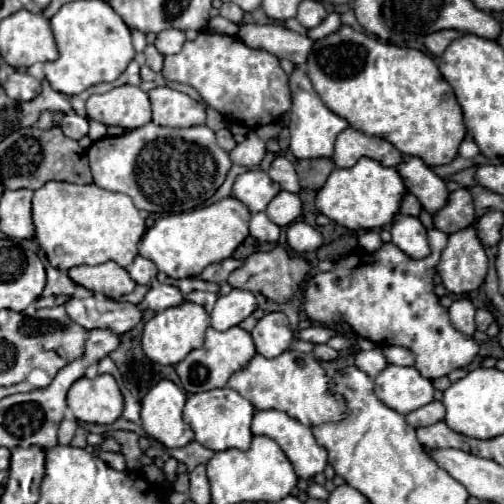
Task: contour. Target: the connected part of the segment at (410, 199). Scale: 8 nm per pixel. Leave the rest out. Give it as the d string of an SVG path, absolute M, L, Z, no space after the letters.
M407 193L407 195L403 197L403 201L401 201L401 209L399 209L399 213L417 217L417 215L419 215L419 211L421 211L421 203L417 201L417 197L415 197L415 195Z

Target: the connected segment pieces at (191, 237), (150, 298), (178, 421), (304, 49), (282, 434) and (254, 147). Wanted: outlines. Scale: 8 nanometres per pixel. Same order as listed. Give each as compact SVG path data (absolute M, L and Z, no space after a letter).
M235 197L219 199L209 207L201 207L189 213L161 217L149 227L139 241L139 255L151 259L159 271L173 279L199 277L201 271L217 261L229 259L233 251L249 235L251 211Z
M155 283L147 295L145 295L145 305L153 311L163 311L167 307L175 307L183 303L183 295L177 287L173 285L163 285L163 283Z
M163 379L141 401L141 427L165 447L183 447L193 439L193 429L181 419L187 393Z
M241 23L237 37L253 49L265 49L279 59L289 59L295 65L303 65L313 49L313 39L277 23Z
M257 411L253 417L253 423L251 423L251 431L253 431L253 435L267 435L273 441L277 441L279 447L283 449L283 453L287 455L287 459L291 461L297 477L301 477L301 479L315 477L327 465L327 451L317 443L311 427L305 427L303 423L291 419L283 411Z
M249 133L241 143L235 145L235 149L229 151L229 157L237 165L255 167L255 165L259 165L263 161L265 153L267 153L265 143L255 133Z

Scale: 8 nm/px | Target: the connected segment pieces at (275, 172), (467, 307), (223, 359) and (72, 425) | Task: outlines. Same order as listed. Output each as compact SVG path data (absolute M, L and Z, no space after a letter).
M283 155L275 157L275 161L273 161L273 165L271 165L271 169L267 173L269 173L269 177L273 181L277 181L281 185L281 189L285 189L289 193L299 193L301 187L299 187L297 173L295 173L293 163L287 157L283 157Z
M469 299L453 301L453 305L449 307L449 317L451 317L451 323L457 331L461 331L465 335L473 335L473 331L475 331L475 307Z
M213 327L207 329L207 339L201 349L191 351L181 363L177 363L177 375L181 379L181 385L187 393L199 393L199 391L211 391L217 387L225 387L227 379L245 367L249 359L255 355L255 345L251 335L241 329L227 329L227 331L217 331Z
M67 411L67 415L63 417L57 433L59 444L69 445L73 435L75 435L75 429L77 429L77 419Z

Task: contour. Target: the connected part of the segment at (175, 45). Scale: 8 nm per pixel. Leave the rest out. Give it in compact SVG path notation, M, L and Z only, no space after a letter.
M165 29L163 33L157 35L157 41L155 41L155 47L159 49L159 53L163 55L173 55L173 53L179 53L183 43L185 43L185 33L181 29Z

